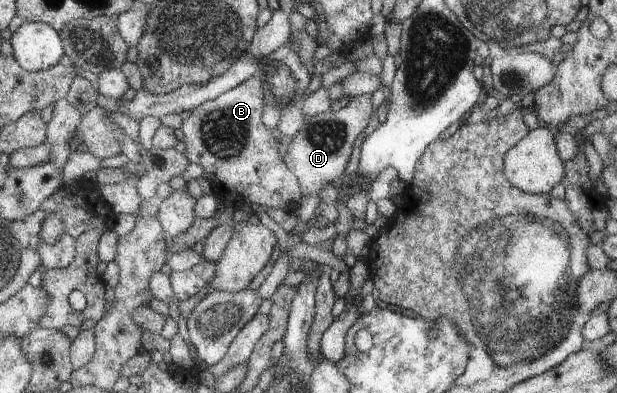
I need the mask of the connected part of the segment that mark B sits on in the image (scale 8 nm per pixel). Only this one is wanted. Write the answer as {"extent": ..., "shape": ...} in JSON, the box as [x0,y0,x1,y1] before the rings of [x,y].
{"extent":[182,76,303,212],"shape":[[[256,76],[242,82],[229,92],[218,98],[204,102],[190,112],[190,117],[184,120],[182,134],[186,144],[185,156],[190,163],[196,163],[204,168],[203,176],[210,182],[213,194],[218,196],[221,204],[228,209],[238,207],[245,201],[267,208],[282,209],[286,212],[296,210],[303,196],[299,180],[291,170],[286,168],[278,154],[278,140],[262,122],[264,110],[264,84]]]}

